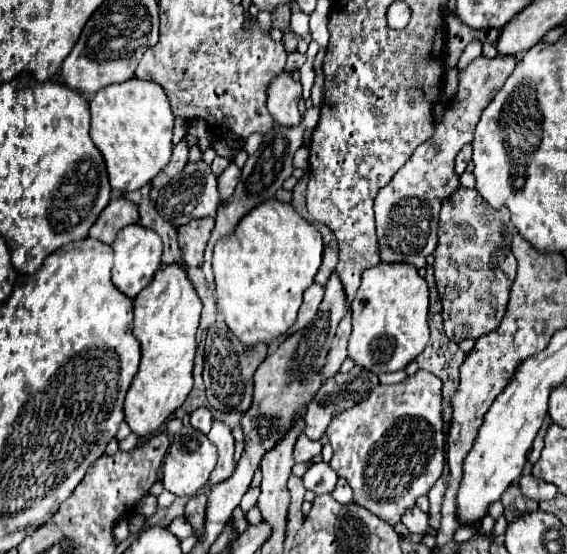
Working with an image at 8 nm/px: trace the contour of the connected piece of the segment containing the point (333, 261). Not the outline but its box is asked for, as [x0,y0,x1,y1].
[314,224,338,286]

